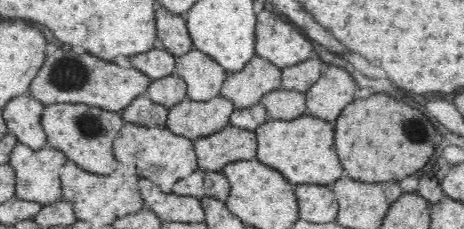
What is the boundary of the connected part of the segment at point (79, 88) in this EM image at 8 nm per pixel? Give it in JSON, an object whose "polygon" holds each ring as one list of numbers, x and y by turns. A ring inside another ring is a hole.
{"polygon":[[59,49,46,56,45,65,33,77,30,97,45,105,55,103,83,103,106,111,121,113,137,95,146,95,152,79,133,68,107,62,79,49]]}

